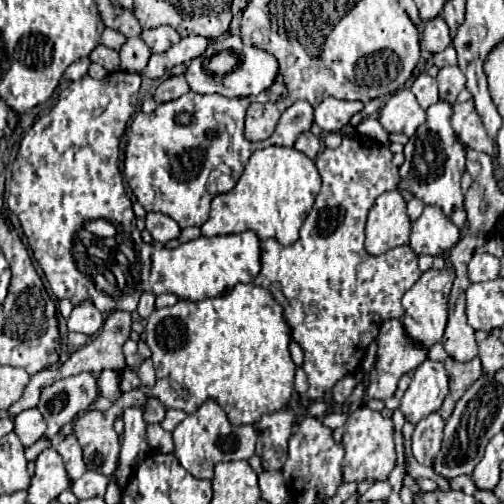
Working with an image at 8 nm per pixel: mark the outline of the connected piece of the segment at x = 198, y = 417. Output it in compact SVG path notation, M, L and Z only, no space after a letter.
M206 401L196 413L188 415L176 429L174 429L174 455L180 461L180 465L200 479L212 479L214 465L220 461L238 461L238 459L250 459L254 455L256 445L256 429L252 425L234 427L226 411L216 401Z

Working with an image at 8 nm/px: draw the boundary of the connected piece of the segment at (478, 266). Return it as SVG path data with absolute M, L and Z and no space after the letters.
M474 253L472 261L468 263L468 277L472 283L496 279L500 273L500 259L490 253Z

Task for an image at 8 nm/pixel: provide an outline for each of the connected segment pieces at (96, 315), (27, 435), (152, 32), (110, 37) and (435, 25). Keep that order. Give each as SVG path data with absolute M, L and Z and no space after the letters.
M78 303L74 305L68 317L68 331L78 331L86 335L94 335L104 323L102 313L94 307L94 303Z
M26 409L14 417L14 433L22 441L24 447L30 447L38 441L46 431L46 423L38 409Z
M168 25L156 27L156 29L146 29L140 35L144 35L144 43L150 47L152 53L164 53L168 47L172 47L180 41L180 35Z
M106 27L104 33L100 35L100 43L106 45L106 47L112 47L112 49L116 49L116 51L119 51L120 47L122 47L122 41L124 41L122 33L116 31L116 29L110 29L110 27Z
M436 17L436 19L426 23L424 33L422 33L422 45L430 53L444 51L450 45L450 31L448 31L448 25L444 23L444 19Z

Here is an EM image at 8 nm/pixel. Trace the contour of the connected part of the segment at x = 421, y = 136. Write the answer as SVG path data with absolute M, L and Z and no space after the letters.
M438 101L436 105L430 105L426 111L428 119L416 129L416 135L408 139L404 145L404 163L400 165L400 187L404 191L412 191L416 199L420 199L424 205L436 205L444 211L444 215L452 215L454 209L464 207L464 193L460 187L460 179L464 173L464 145L456 141L452 125L450 125L450 115L452 115L452 105Z

